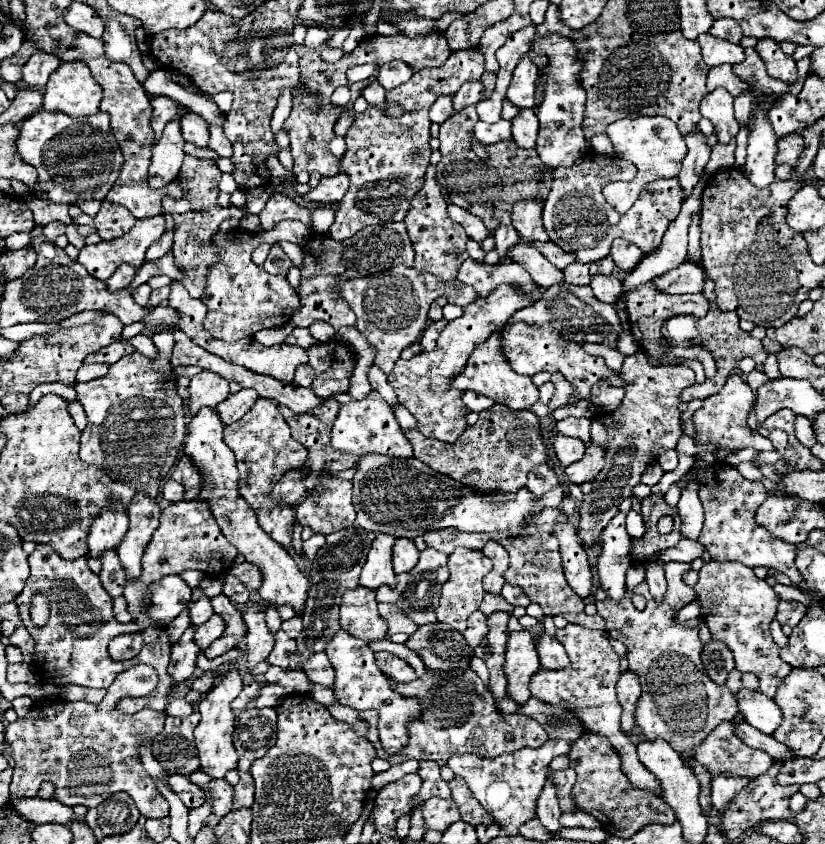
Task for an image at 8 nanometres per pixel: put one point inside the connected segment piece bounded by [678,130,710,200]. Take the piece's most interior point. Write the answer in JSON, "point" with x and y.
{"point":[698,151]}

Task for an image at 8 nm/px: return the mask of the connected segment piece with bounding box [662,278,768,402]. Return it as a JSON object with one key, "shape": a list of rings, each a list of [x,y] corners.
{"shape":[[[706,278],[702,294],[710,302],[710,310],[708,310],[708,314],[704,318],[690,318],[690,316],[686,316],[686,318],[670,318],[666,322],[666,332],[662,332],[662,336],[672,346],[694,346],[694,344],[698,344],[698,346],[706,348],[714,356],[716,366],[718,366],[718,372],[716,372],[716,376],[712,380],[704,380],[702,384],[694,384],[690,388],[686,388],[682,392],[682,396],[680,396],[682,402],[692,402],[696,398],[708,398],[708,396],[716,394],[726,384],[726,378],[730,376],[730,370],[736,368],[736,364],[742,358],[750,356],[756,364],[762,364],[766,360],[766,356],[768,356],[766,350],[764,350],[764,346],[762,346],[762,340],[756,340],[748,332],[744,332],[740,328],[740,324],[738,324],[740,318],[734,312],[720,312],[716,308],[716,304],[714,304],[714,282],[710,278]]]}

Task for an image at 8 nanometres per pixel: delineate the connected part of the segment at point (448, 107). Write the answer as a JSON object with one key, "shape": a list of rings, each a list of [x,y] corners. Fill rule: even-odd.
{"shape":[[[440,96],[430,108],[430,122],[442,124],[452,114],[452,96]]]}

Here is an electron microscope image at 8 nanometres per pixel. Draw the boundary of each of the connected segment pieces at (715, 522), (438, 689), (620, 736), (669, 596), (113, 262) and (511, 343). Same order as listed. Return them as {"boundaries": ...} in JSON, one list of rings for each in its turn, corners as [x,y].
{"boundaries":[[[[696,458],[694,466],[690,470],[690,480],[694,480],[698,484],[698,496],[702,500],[704,512],[706,512],[706,522],[704,522],[698,542],[702,546],[706,546],[712,560],[718,560],[718,562],[736,560],[748,568],[756,568],[756,566],[772,568],[772,570],[788,576],[790,582],[794,586],[798,586],[800,590],[806,588],[804,578],[800,576],[798,568],[794,566],[796,546],[770,536],[754,520],[756,508],[768,496],[766,488],[760,482],[746,480],[734,466],[716,464],[716,462],[708,464],[702,458]]],[[[470,668],[468,672],[460,672],[460,676],[436,676],[434,672],[426,672],[416,682],[392,684],[402,696],[412,696],[420,700],[422,716],[420,720],[414,720],[408,726],[410,742],[404,748],[404,752],[388,756],[390,764],[400,764],[408,758],[434,760],[438,764],[446,764],[452,754],[466,752],[496,758],[502,752],[516,752],[520,748],[540,748],[548,740],[544,728],[534,720],[528,720],[520,714],[500,714],[490,690]]],[[[568,624],[562,630],[556,630],[556,638],[560,644],[564,644],[568,656],[570,656],[570,666],[560,668],[560,670],[548,670],[548,668],[538,668],[538,672],[530,680],[530,694],[544,702],[544,704],[570,704],[562,706],[564,710],[572,712],[580,722],[584,732],[590,734],[600,734],[606,736],[616,748],[622,768],[626,778],[634,788],[648,790],[654,796],[662,798],[662,788],[660,782],[656,780],[654,774],[650,774],[644,764],[636,756],[636,746],[628,734],[620,730],[620,702],[616,698],[616,682],[620,678],[620,658],[614,652],[614,648],[608,642],[608,634],[604,630],[590,630],[578,624]]],[[[684,562],[666,564],[668,590],[660,602],[648,592],[646,580],[636,586],[632,594],[642,594],[648,600],[648,606],[642,612],[632,606],[630,594],[618,602],[596,602],[598,614],[606,620],[606,632],[626,646],[630,670],[636,672],[642,682],[642,696],[634,714],[636,726],[642,728],[648,740],[664,738],[678,754],[692,754],[692,748],[700,744],[718,724],[732,722],[738,714],[734,694],[726,686],[712,684],[712,680],[704,676],[704,666],[700,664],[702,642],[698,638],[698,628],[684,628],[676,624],[676,612],[696,600],[694,588],[686,586],[682,580],[688,570],[690,564]]],[[[154,216],[154,218],[144,218],[144,220],[138,220],[136,222],[136,228],[132,228],[132,232],[116,238],[116,240],[110,240],[110,242],[98,242],[94,246],[84,246],[80,250],[80,256],[78,256],[78,262],[98,280],[108,280],[116,268],[124,262],[140,268],[140,264],[144,264],[144,254],[148,250],[148,246],[152,242],[156,242],[162,234],[164,234],[166,226],[164,226],[164,216]]],[[[514,322],[504,326],[502,330],[502,354],[510,362],[512,370],[524,376],[534,376],[538,372],[558,372],[562,374],[574,388],[568,404],[574,404],[578,400],[590,400],[592,388],[600,382],[606,380],[610,386],[622,388],[628,382],[614,370],[610,370],[604,362],[602,356],[590,356],[582,350],[582,344],[576,344],[572,340],[566,340],[560,336],[558,330],[554,330],[550,324],[546,326],[532,326],[526,322]]]]}

